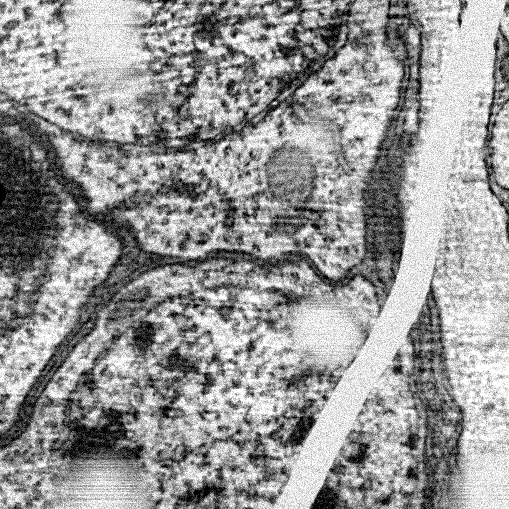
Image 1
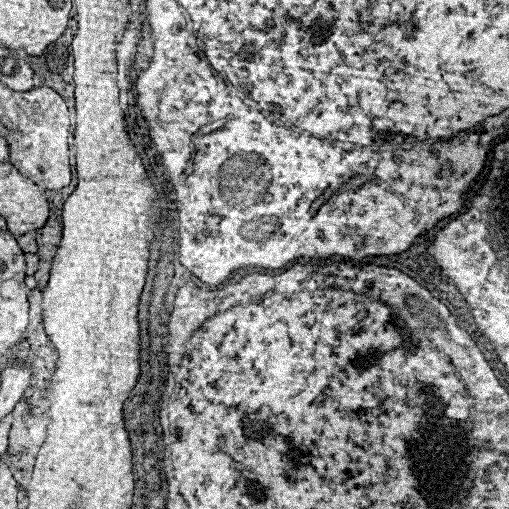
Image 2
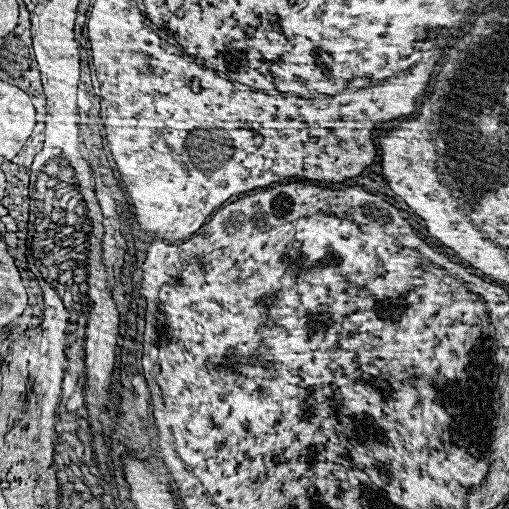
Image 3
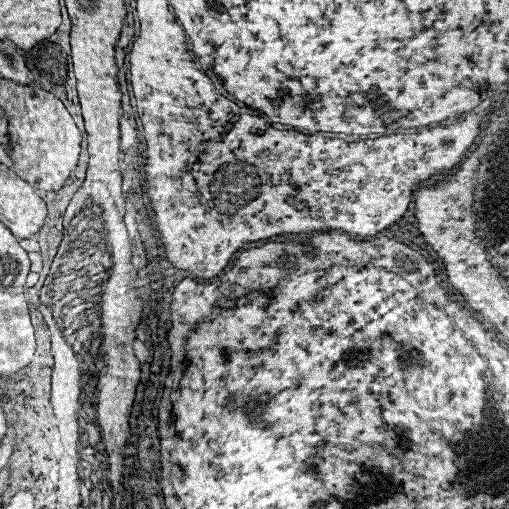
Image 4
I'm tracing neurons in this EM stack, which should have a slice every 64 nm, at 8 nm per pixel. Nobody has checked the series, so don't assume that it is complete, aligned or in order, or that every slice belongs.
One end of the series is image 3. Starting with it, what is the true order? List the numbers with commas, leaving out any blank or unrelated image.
3, 4, 1, 2

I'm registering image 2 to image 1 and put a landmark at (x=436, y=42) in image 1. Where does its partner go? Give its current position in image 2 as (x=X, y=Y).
(x=99, y=50)

